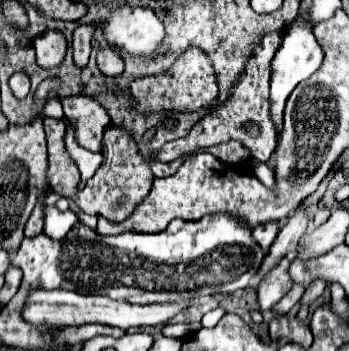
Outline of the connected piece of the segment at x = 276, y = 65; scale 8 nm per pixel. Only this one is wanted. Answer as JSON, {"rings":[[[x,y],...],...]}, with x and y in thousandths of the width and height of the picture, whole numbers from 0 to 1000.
{"rings":[[[845,57],[822,80],[822,91],[811,103],[811,120],[805,120],[805,131],[788,148],[788,165],[777,177],[777,325],[782,325],[782,348],[794,359],[794,376],[805,376],[817,285],[828,279],[828,268],[840,262],[840,251],[857,234],[880,228],[897,205],[908,205],[926,165],[931,165],[931,148],[920,137],[920,125],[908,125],[908,108],[897,103],[891,74],[880,63],[868,63],[868,57]]]}

